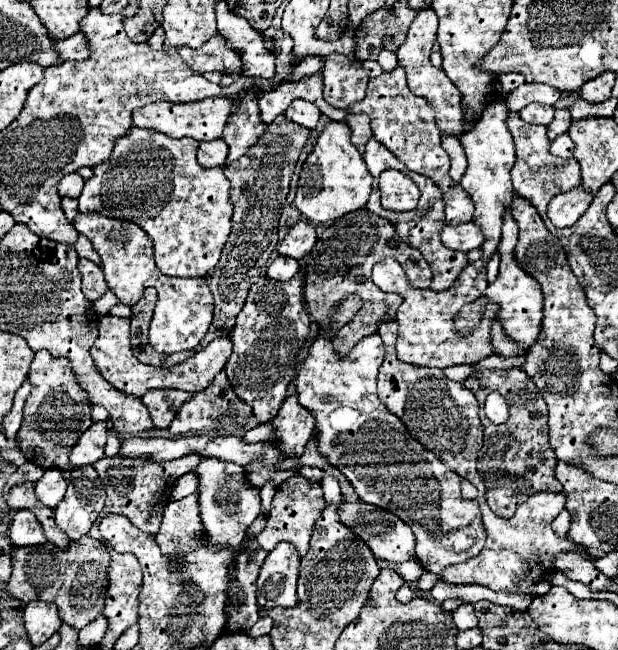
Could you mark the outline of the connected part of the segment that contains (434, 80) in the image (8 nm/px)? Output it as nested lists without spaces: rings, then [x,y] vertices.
[[[430,8],[420,10],[416,20],[412,22],[410,36],[406,38],[404,46],[400,46],[396,56],[398,56],[398,64],[406,70],[408,88],[416,96],[426,98],[426,102],[434,108],[434,116],[436,116],[436,124],[438,124],[440,132],[446,136],[460,138],[462,134],[466,134],[470,130],[470,128],[466,128],[466,120],[462,120],[462,94],[458,92],[458,88],[454,88],[454,84],[448,80],[448,76],[440,68],[434,68],[430,64],[430,52],[432,52],[432,46],[436,40],[436,28],[438,28],[438,18],[434,16],[434,12]]]

